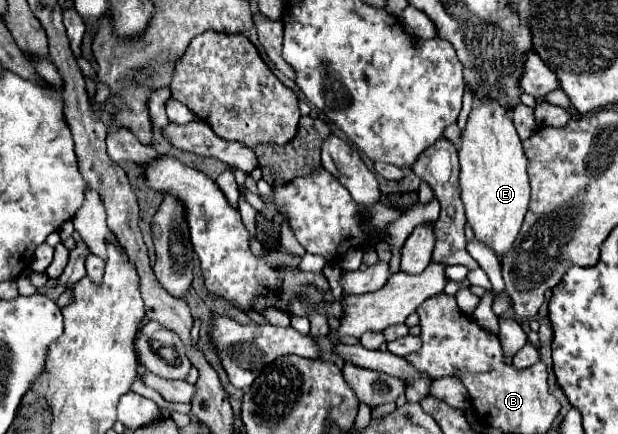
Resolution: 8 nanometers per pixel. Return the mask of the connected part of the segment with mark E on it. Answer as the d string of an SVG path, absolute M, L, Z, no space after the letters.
M482 98L482 104L476 104L472 108L468 122L462 130L462 146L458 150L458 156L460 156L460 190L462 190L460 196L466 208L466 220L472 226L474 236L492 246L502 256L506 250L510 250L520 232L530 198L528 158L524 158L522 142L518 138L512 118L508 116L508 110L504 110L504 106L492 102L490 98Z

